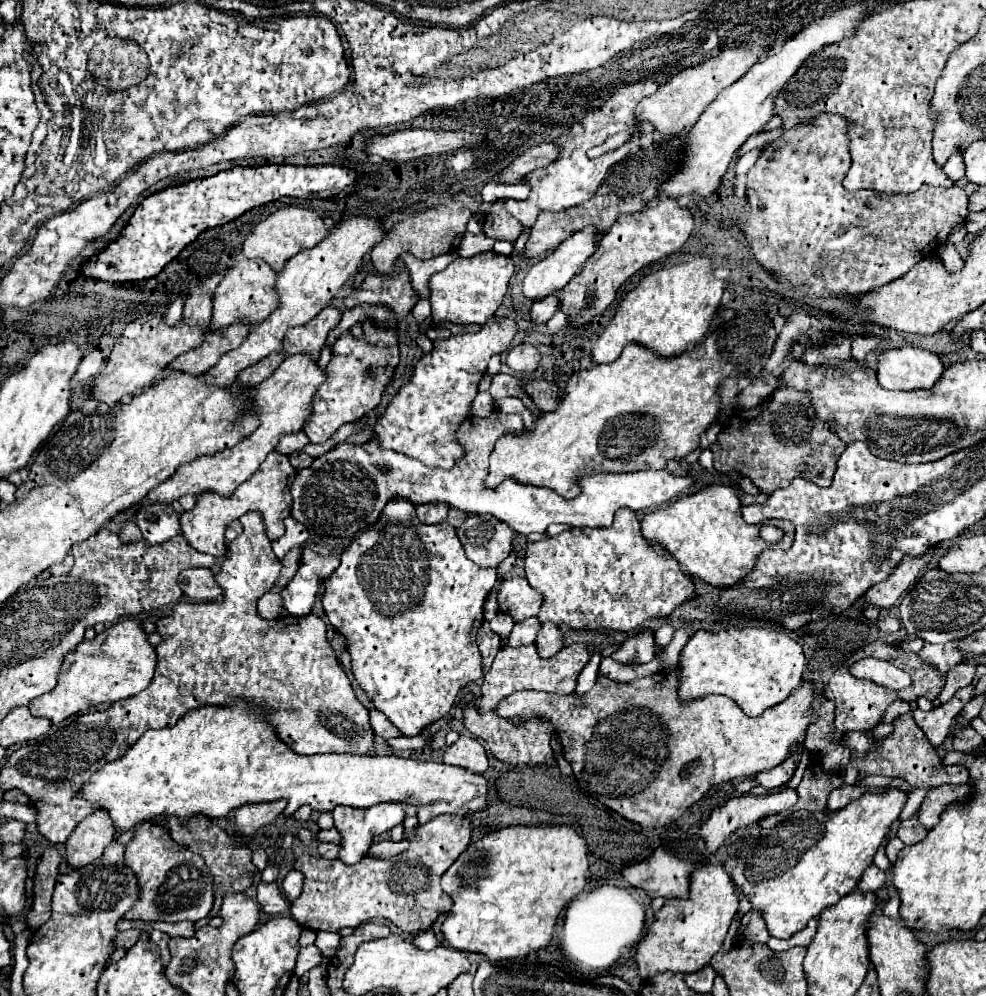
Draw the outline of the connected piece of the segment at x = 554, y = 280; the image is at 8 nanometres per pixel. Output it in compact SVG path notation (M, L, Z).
M587 226L565 240L547 258L537 262L523 280L524 295L530 299L545 298L561 288L583 268L585 260L595 252L595 228Z

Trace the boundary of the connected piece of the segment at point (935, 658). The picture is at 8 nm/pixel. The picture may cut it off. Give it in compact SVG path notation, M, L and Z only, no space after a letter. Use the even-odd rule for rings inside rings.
M953 642L949 644L925 644L917 656L921 660L925 660L929 666L937 668L941 676L947 676L947 672L951 668L955 668L959 662L963 662L961 652L957 652L957 648L953 648Z

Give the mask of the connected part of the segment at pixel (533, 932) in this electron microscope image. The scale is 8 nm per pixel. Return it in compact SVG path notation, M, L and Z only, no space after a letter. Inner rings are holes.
M513 824L485 834L453 862L441 878L441 888L453 898L453 908L447 914L441 930L445 942L457 950L481 952L489 962L525 958L529 952L547 948L553 940L553 930L559 914L567 904L583 892L589 874L587 844L573 826L567 824Z

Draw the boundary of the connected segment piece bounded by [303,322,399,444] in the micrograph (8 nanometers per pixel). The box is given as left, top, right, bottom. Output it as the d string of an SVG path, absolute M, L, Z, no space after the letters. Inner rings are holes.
M363 322L365 336L361 340L353 338L349 332L341 334L333 344L333 358L327 364L327 380L317 390L317 400L313 402L313 416L305 424L303 432L313 444L327 442L343 424L359 420L369 414L385 392L387 380L393 376L395 366L399 364L399 346L395 328L377 330L373 322Z

